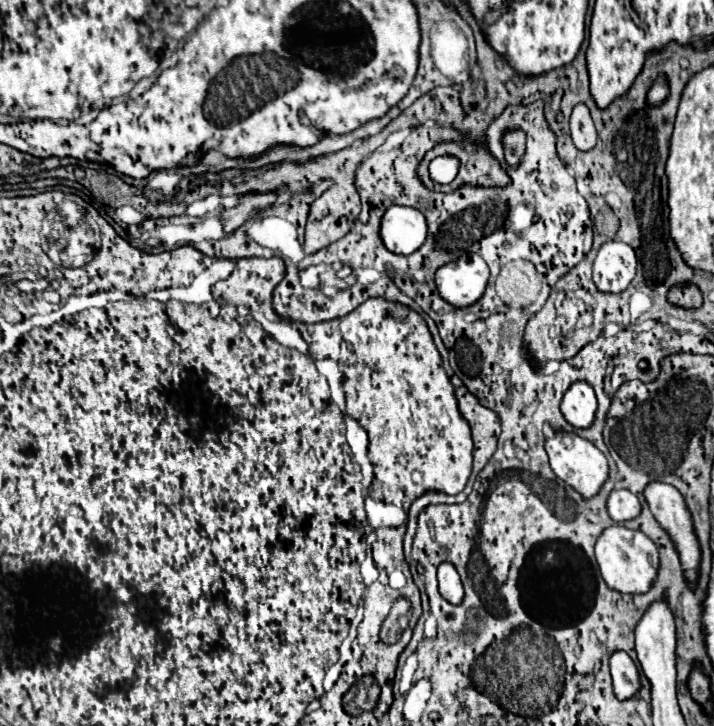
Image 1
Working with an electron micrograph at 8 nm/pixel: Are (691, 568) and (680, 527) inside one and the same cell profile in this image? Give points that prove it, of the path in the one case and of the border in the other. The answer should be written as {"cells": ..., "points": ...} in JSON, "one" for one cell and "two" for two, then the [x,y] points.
{"cells":"one","points":[[690,548]]}

